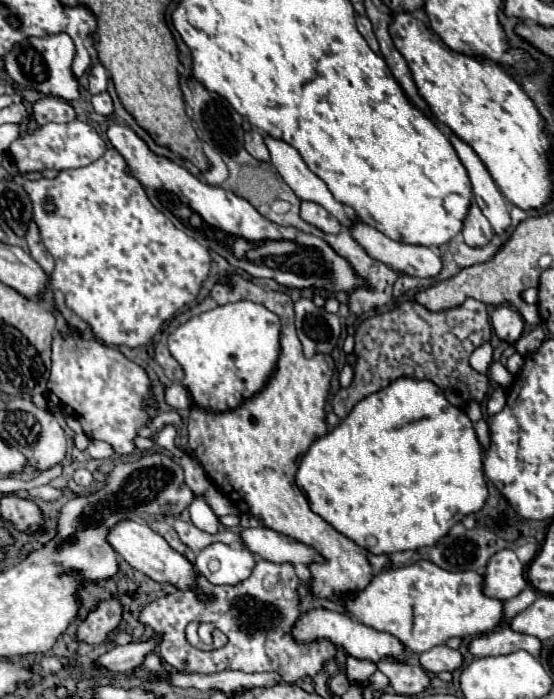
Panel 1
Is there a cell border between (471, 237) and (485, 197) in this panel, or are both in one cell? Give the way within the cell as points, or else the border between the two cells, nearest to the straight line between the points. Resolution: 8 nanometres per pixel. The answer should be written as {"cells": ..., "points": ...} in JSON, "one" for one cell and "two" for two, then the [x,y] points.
{"cells":"two","points":[[473,201],[476,201],[480,210],[492,225],[494,232]]}

